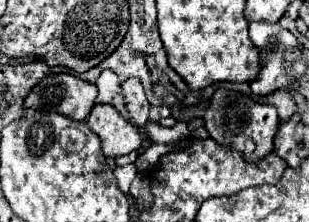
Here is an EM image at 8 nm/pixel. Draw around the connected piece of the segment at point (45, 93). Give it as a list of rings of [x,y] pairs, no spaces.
[[[47,74],[27,94],[23,108],[57,112],[71,120],[85,120],[95,106],[97,88],[75,74]]]

